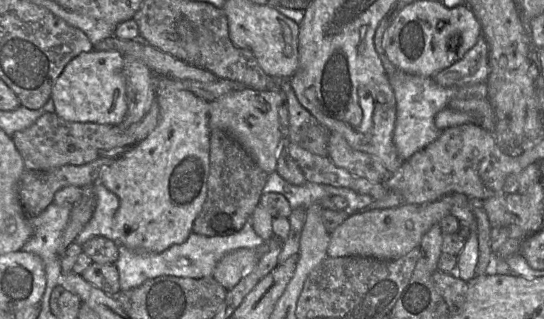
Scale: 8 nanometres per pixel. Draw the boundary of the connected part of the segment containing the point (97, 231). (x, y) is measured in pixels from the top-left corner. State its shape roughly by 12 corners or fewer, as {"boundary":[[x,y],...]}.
{"boundary":[[95,184],[93,215],[75,239],[80,246],[95,236],[118,242],[114,216],[120,200]]}

